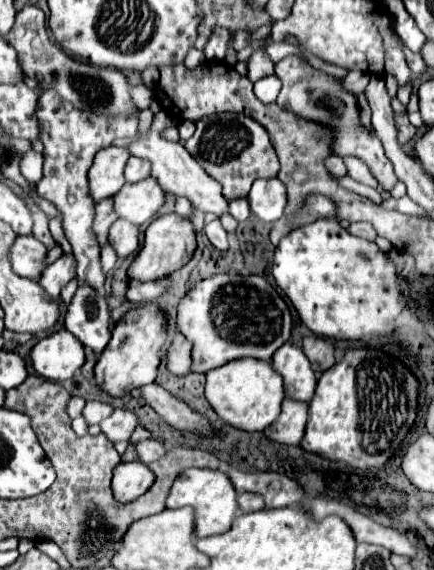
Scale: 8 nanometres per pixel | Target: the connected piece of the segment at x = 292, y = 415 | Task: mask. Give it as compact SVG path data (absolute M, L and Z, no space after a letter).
M283 399L281 415L263 433L283 445L299 445L307 423L307 403L295 399Z

